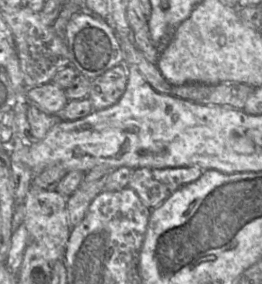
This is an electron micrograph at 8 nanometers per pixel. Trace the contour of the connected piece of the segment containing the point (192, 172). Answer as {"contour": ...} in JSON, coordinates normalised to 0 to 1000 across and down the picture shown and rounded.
{"contour":[[[760,588],[515,592],[489,644],[542,715],[595,732],[691,655],[748,637],[775,609]]]}

